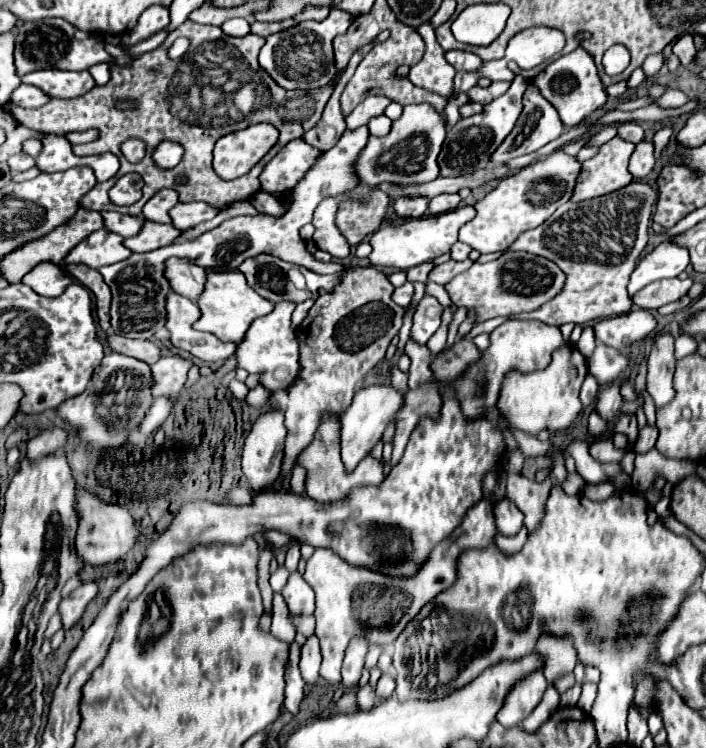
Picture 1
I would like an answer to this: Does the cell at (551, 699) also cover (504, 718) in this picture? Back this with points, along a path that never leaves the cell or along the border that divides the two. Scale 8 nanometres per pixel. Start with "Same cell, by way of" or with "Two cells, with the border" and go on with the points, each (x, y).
Two cells, with the border (520, 727), (522, 722), (540, 704), (549, 685)

